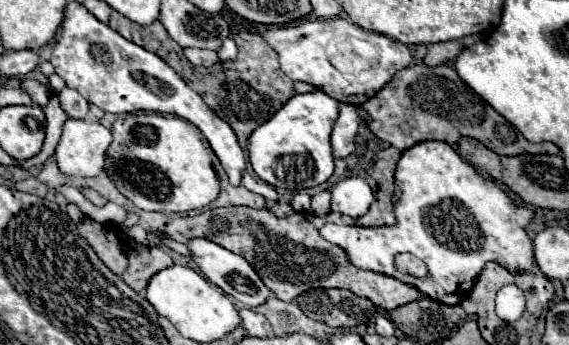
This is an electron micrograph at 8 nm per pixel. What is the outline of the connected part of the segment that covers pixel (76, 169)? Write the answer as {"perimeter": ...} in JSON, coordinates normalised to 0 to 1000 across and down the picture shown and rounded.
{"perimeter":[[[120,345],[95,438],[102,490],[112,507],[169,513],[183,490],[186,426],[197,409],[193,374],[172,351]]]}

